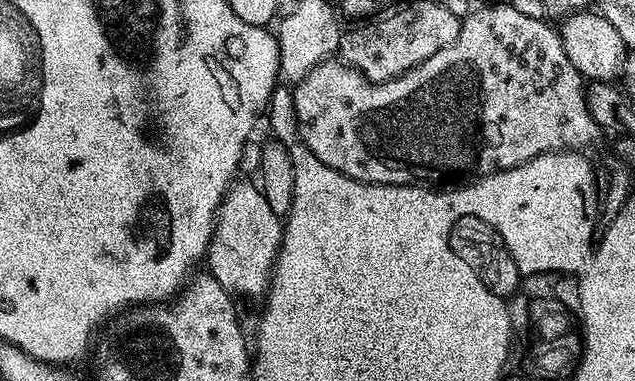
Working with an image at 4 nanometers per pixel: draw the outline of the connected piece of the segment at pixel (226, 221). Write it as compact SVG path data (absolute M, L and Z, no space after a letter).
M238 179L230 186L218 208L218 216L214 218L214 234L210 240L210 249L204 258L210 276L227 289L231 295L242 297L258 297L269 290L270 278L278 259L278 248L282 246L283 218L274 214L268 207L268 199L264 199L261 188L250 179Z

